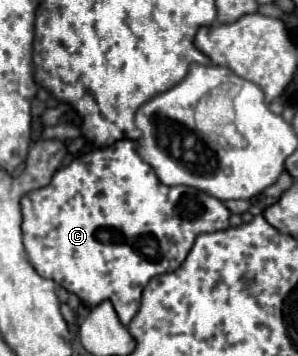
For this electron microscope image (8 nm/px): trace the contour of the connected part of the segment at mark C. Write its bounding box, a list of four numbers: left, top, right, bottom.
[22,138,230,326]

